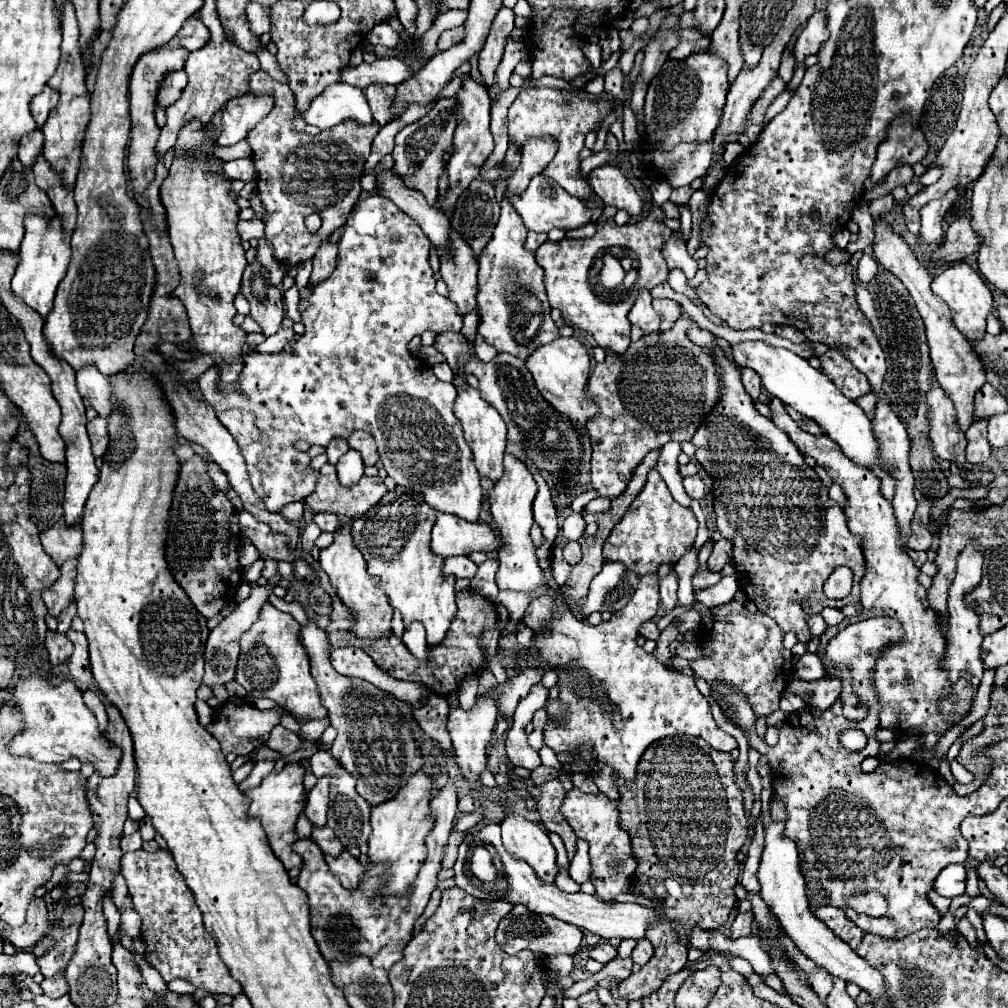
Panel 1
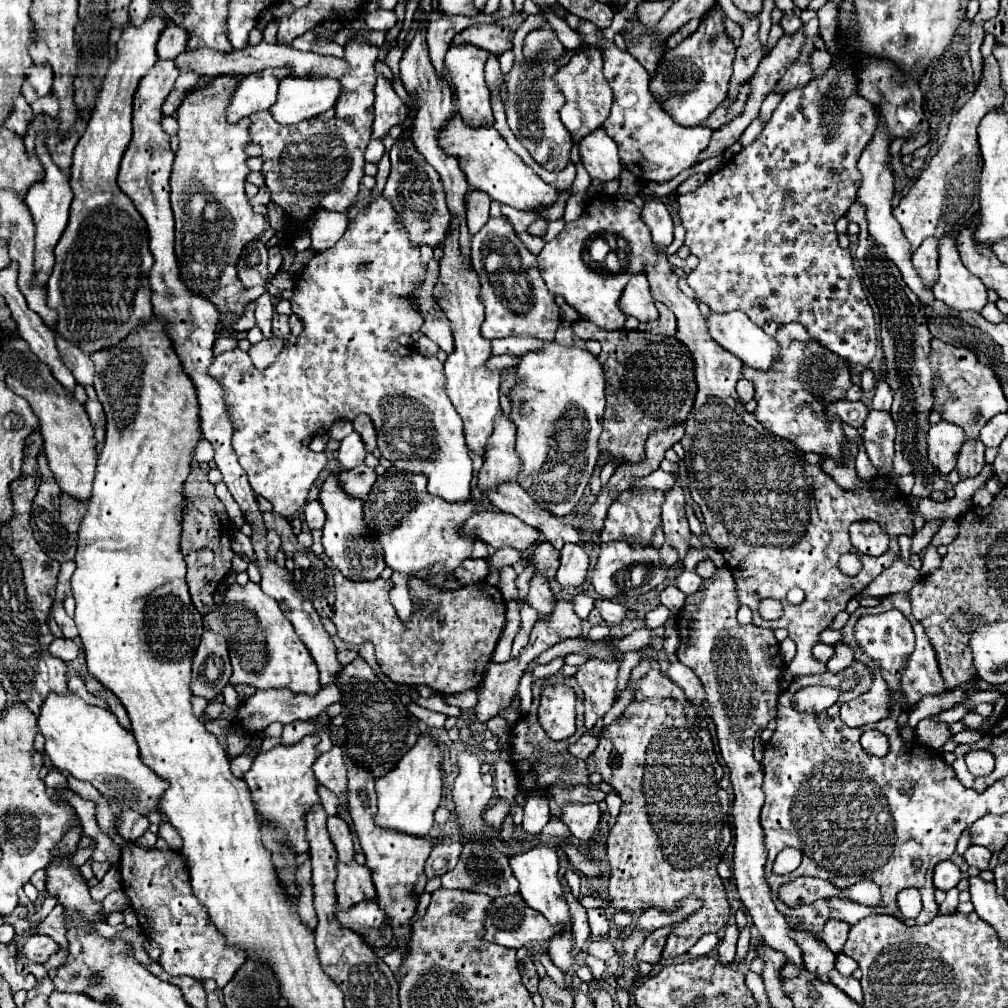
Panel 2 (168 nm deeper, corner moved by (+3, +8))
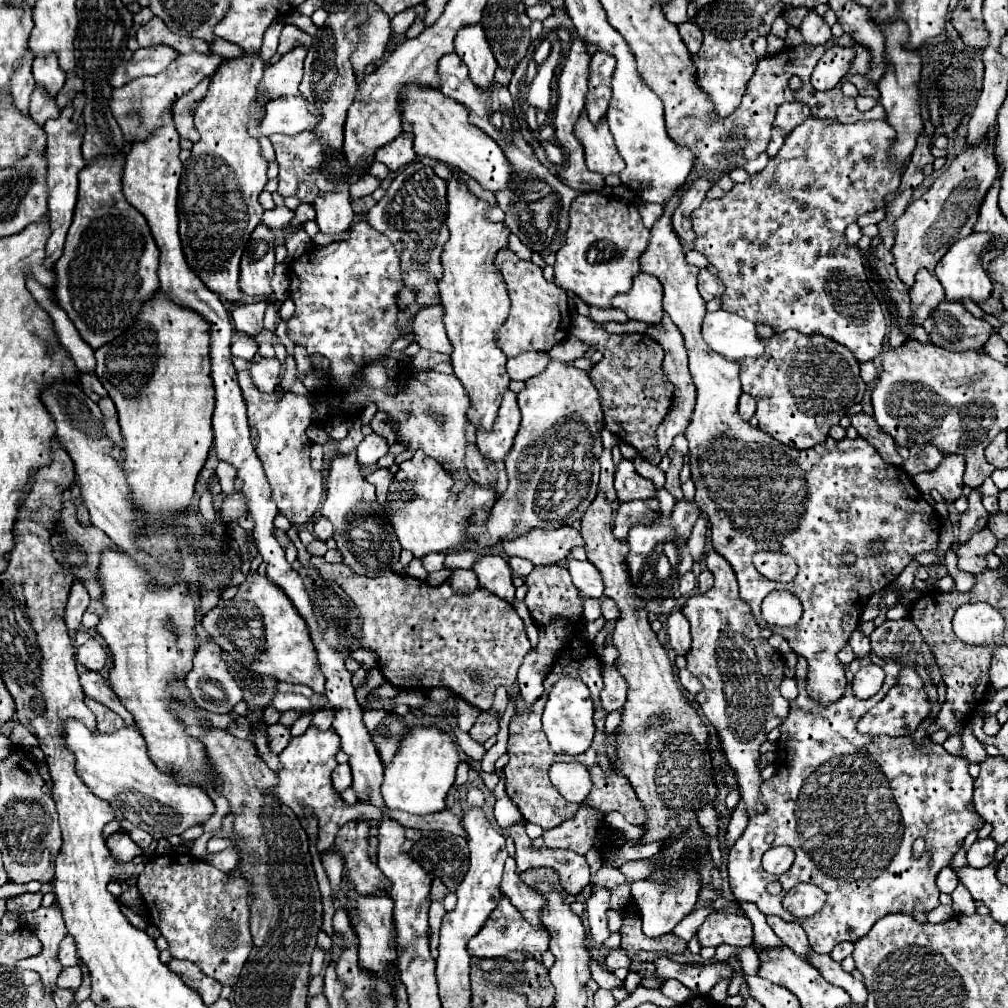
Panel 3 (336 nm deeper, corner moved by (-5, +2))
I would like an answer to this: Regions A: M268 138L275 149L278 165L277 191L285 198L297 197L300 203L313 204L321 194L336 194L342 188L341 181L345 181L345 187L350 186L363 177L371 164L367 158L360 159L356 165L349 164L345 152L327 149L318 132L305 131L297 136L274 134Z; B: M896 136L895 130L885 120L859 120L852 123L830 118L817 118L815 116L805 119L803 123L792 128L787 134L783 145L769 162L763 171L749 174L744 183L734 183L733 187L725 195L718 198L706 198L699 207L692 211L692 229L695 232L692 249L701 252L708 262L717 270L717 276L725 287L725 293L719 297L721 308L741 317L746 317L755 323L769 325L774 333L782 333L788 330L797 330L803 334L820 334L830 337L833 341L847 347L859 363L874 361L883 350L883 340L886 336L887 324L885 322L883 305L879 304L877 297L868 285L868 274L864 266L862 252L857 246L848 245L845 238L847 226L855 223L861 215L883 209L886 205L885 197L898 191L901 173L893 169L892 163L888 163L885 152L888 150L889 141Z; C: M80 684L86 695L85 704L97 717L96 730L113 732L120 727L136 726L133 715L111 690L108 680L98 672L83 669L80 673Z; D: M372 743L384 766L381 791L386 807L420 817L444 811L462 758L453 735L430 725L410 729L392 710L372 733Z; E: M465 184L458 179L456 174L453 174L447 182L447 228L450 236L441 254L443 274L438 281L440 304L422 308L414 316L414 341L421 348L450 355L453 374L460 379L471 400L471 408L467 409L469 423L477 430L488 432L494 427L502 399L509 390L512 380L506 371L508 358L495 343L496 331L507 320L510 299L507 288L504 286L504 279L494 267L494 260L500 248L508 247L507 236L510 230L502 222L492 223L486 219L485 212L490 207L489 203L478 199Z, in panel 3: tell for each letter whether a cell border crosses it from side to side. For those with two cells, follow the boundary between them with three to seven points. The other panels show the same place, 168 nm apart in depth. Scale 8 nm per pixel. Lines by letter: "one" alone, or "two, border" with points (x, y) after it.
A: one
B: one
C: two, border (86, 696), (110, 708), (123, 721), (124, 725)
D: two, border (410, 729), (398, 746), (393, 760), (384, 768)
E: two, border (439, 305), (443, 309), (442, 323), (452, 347), (450, 354)

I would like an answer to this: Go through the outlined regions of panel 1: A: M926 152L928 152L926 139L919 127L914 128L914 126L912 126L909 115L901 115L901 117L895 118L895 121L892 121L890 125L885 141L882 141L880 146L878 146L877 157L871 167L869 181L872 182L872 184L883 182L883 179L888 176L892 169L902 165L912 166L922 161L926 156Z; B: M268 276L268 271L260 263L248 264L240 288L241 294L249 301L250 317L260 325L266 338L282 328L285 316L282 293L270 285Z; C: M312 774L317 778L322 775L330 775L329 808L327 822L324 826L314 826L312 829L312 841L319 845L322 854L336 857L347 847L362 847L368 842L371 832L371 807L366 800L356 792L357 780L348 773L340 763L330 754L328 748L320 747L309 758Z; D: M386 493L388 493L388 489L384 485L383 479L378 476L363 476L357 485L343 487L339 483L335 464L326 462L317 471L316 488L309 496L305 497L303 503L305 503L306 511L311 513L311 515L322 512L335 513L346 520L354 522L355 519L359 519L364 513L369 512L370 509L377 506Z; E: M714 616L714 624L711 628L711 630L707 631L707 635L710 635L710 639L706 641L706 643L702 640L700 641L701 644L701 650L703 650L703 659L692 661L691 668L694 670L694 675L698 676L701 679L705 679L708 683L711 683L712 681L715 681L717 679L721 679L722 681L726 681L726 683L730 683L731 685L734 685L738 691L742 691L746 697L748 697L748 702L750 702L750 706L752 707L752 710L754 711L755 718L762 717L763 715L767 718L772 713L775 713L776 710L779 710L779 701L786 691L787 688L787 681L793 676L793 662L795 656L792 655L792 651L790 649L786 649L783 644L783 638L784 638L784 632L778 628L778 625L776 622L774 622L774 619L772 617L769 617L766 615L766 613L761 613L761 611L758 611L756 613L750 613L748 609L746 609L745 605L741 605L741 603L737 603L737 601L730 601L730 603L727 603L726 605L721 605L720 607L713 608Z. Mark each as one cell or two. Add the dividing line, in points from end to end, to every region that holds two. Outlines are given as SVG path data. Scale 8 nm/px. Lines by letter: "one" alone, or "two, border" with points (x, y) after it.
A: one
B: one
C: two, border (326, 824), (335, 836), (344, 847)
D: one
E: one

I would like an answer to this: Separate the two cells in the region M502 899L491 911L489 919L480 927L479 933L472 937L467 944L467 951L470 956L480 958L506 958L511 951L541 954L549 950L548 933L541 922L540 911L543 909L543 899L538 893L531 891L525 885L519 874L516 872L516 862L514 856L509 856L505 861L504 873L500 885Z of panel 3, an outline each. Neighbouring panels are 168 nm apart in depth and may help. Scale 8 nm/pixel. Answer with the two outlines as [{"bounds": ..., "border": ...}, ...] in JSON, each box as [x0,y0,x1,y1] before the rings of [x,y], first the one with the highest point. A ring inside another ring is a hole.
[{"bounds":[500,856,543,924],"border":[[[509,856],[505,861],[500,888],[502,896],[509,897],[511,904],[518,906],[526,918],[534,924],[542,924],[540,911],[543,909],[543,899],[519,879],[514,856]]]},{"bounds":[467,896,549,958],"border":[[[502,896],[495,910],[491,911],[489,919],[480,927],[479,933],[472,937],[467,944],[470,956],[480,958],[506,958],[511,951],[541,954],[549,950],[548,933],[543,924],[534,924],[526,918],[518,906],[511,904],[509,897]]]}]

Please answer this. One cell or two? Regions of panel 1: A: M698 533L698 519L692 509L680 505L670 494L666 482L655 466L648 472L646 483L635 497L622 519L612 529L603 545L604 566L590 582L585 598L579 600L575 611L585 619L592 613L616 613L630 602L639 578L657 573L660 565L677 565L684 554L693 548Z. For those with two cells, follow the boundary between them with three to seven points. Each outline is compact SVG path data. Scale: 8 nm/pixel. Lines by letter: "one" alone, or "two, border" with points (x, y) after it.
A: two, border (605, 562), (620, 562), (639, 577)

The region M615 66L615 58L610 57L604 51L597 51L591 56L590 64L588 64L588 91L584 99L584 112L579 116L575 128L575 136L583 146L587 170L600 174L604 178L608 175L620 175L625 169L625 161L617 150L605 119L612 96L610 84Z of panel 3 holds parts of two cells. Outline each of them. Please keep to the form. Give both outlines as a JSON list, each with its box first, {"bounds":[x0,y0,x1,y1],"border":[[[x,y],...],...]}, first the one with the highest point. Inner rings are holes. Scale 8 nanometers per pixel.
[{"bounds":[584,51,616,125],"border":[[[597,51],[588,64],[588,91],[584,99],[584,112],[593,125],[607,116],[611,101],[611,78],[616,66],[614,57],[604,51]]]},{"bounds":[575,112,625,178],"border":[[[582,112],[577,120],[575,136],[583,146],[587,170],[604,178],[623,172],[625,161],[617,150],[606,119],[593,125],[587,114]]]}]

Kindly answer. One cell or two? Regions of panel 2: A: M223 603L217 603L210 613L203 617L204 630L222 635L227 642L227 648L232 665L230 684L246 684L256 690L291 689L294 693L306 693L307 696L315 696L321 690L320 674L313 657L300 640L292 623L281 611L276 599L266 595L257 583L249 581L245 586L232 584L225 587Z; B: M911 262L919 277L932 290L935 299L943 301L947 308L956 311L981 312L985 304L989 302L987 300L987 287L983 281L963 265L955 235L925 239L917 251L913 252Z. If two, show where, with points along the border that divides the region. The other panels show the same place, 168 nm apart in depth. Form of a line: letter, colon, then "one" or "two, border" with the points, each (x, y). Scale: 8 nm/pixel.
A: one
B: two, border (940, 238), (937, 246), (937, 272), (939, 276), (933, 284), (932, 290)

